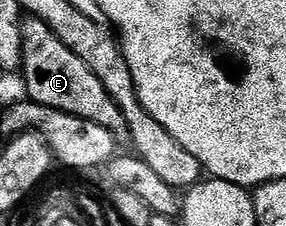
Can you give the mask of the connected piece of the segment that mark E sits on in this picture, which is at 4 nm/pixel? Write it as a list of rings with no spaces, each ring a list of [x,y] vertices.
[[[27,16],[21,22],[23,37],[23,63],[20,68],[22,83],[27,87],[28,99],[36,105],[50,107],[60,113],[98,123],[106,127],[119,142],[130,139],[125,116],[106,91],[100,79],[90,71],[86,63],[70,51],[46,24],[36,17]]]

